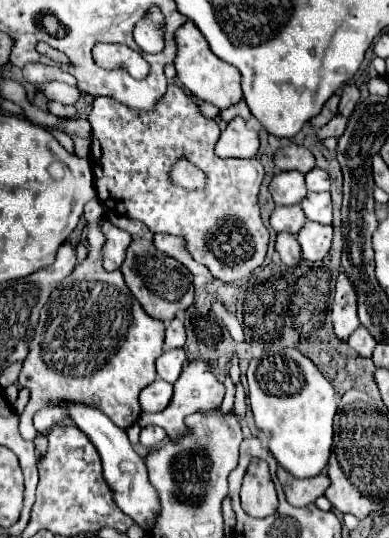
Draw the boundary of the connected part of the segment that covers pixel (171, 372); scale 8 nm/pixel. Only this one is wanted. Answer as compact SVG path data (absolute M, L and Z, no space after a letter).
M178 348L178 350L166 350L158 360L156 360L156 374L174 384L182 372L182 366L186 362L186 356L184 356L184 350Z

